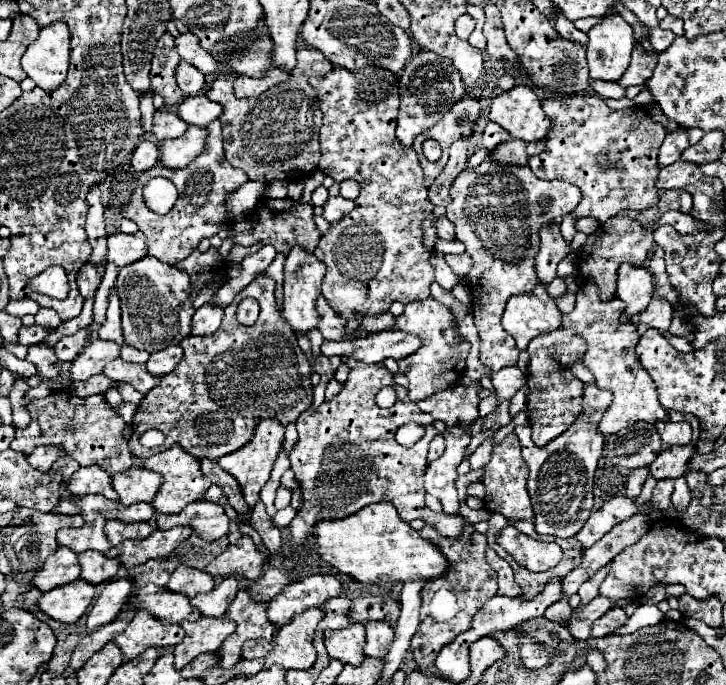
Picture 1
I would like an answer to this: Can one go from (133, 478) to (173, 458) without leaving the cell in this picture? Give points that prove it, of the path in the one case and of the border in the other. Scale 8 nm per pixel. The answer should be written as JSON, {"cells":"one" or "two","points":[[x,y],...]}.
{"cells":"two","points":[[141,464],[144,466],[144,469],[149,469],[161,475],[162,482],[160,488],[151,503]]}

